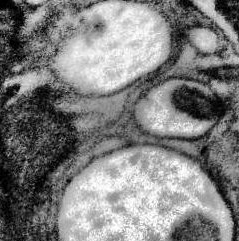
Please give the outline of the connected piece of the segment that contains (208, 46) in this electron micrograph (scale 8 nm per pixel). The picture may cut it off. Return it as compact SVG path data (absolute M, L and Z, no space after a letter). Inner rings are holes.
M187 27L183 29L183 35L201 53L215 53L219 47L219 35L211 27Z

